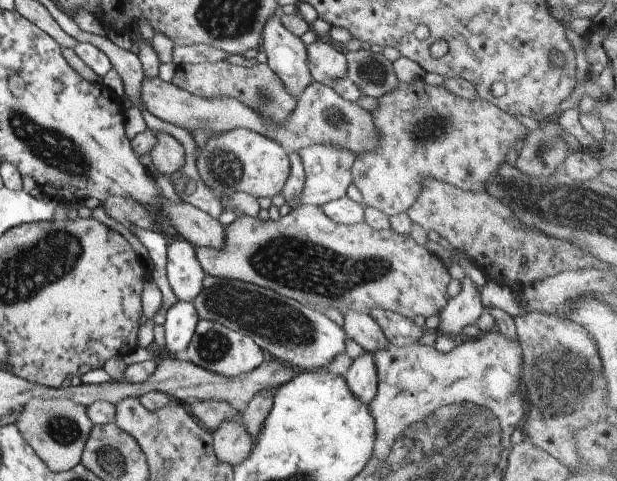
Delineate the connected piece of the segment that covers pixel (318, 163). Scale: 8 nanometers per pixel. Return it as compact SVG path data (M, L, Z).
M313 144L297 153L304 167L304 184L296 197L300 205L322 206L345 196L345 189L351 184L350 169L355 158L350 151L328 144Z

